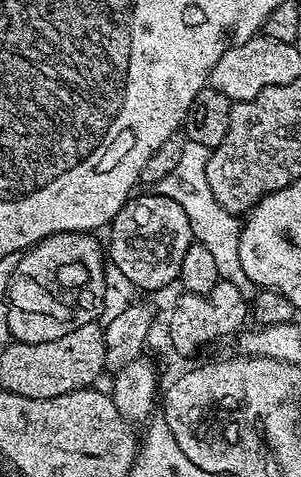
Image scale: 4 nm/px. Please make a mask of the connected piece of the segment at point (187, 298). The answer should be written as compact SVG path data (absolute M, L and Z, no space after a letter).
M220 279L204 296L187 291L180 294L168 316L168 340L174 351L192 356L195 352L202 351L207 344L216 344L227 336L235 337L245 327L244 320L246 324L249 316L249 301L240 293L238 286Z

